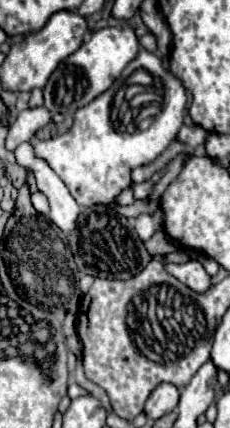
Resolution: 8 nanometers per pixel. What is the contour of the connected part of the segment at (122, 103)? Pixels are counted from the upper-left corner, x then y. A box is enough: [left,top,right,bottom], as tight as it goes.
[31,47,187,207]

